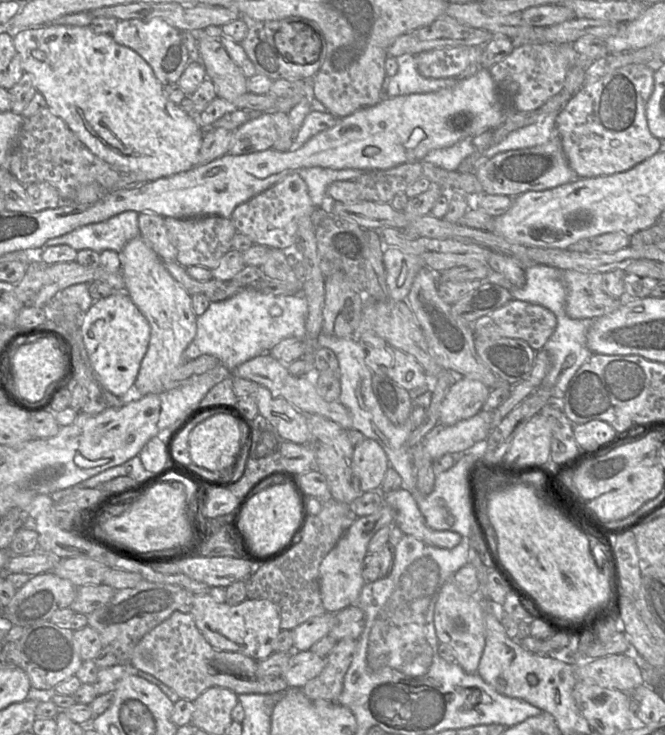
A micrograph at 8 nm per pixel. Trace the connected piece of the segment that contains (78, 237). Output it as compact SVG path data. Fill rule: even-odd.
M125 211L106 221L87 224L49 239L44 247L68 245L76 251L89 249L101 253L112 250L120 253L130 240L139 235L138 213Z

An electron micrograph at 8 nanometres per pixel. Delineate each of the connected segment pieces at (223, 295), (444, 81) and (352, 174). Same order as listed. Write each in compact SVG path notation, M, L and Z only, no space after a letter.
M163 262L170 275L190 294L203 294L211 302L226 300L241 289L233 280L220 281L210 279L208 281L197 281L190 277L187 269L177 262Z
M416 55L398 57L398 71L391 77L386 97L430 93L453 85L458 78L426 78L419 74Z
M323 167L303 168L297 171L307 185L308 193L315 208L327 201L326 189L334 181L353 180L365 171L360 169L331 169Z

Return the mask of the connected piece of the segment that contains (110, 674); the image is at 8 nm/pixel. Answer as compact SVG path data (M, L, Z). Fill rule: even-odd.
M118 663L114 666L100 669L97 680L93 684L97 695L99 696L114 691L118 682L129 675L139 676L155 684L173 703L181 699L170 687L154 676L137 669L131 663Z

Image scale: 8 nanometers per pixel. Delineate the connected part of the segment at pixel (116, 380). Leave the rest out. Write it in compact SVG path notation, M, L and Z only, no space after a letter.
M125 291L94 301L82 315L81 334L90 364L101 387L119 398L133 395L141 362L147 352L151 328L149 322Z

